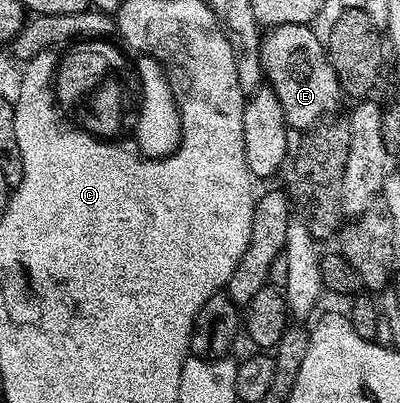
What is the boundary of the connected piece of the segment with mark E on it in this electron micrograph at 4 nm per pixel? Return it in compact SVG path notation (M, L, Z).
M282 24L271 27L260 39L260 60L267 85L277 94L287 125L307 132L325 121L340 106L342 87L325 43L311 25Z

